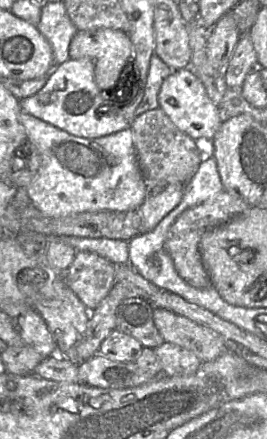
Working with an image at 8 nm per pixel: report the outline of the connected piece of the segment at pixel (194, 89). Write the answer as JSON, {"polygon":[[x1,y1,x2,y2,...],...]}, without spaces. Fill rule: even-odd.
{"polygon":[[190,68,173,71,163,81,158,100,159,108,176,127,195,141,211,141,224,120,220,109,210,100,201,80]]}

